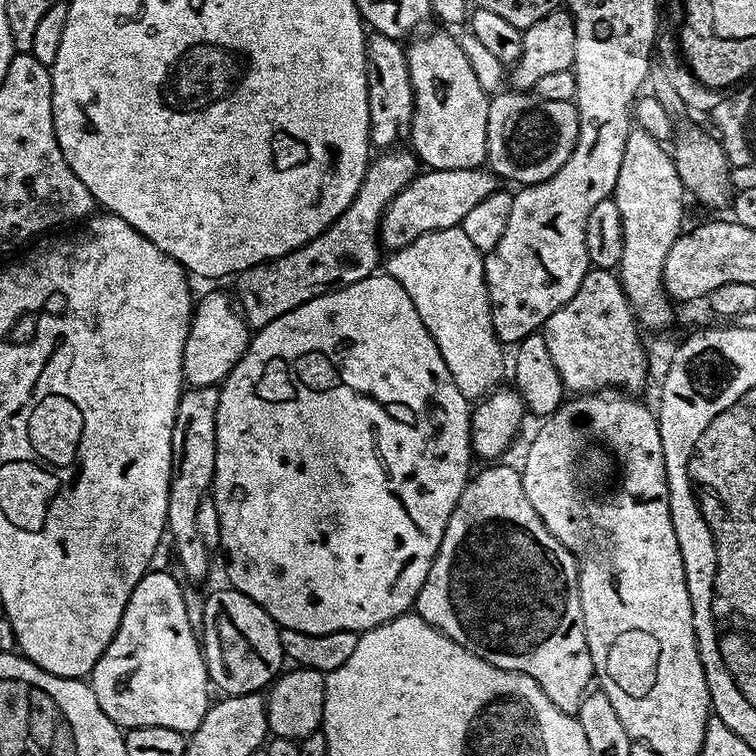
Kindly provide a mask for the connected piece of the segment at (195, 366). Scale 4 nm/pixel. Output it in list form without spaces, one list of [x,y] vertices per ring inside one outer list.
[[[208,292],[197,299],[192,314],[192,325],[186,338],[186,350],[182,358],[185,385],[219,385],[234,370],[234,366],[246,354],[250,343],[248,321],[244,319],[233,297],[224,292]]]

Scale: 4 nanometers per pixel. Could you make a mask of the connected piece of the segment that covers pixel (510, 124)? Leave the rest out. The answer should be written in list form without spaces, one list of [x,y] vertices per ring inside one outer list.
[[[501,90],[488,102],[487,165],[497,177],[522,186],[546,181],[570,158],[579,125],[573,101],[543,100],[528,90]]]

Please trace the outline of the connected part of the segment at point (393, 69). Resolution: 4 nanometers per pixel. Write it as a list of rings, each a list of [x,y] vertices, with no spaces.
[[[372,32],[367,37],[366,62],[368,63],[368,105],[370,106],[370,126],[368,134],[370,144],[376,150],[392,150],[409,139],[412,134],[412,115],[414,114],[414,94],[410,70],[408,69],[408,53],[405,45],[394,38],[386,38],[386,34]]]

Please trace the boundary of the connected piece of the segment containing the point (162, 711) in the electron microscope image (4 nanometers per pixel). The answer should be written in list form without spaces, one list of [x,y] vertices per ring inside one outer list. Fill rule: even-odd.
[[[150,570],[140,579],[138,586],[134,586],[134,594],[130,594],[130,602],[126,602],[122,622],[110,646],[106,646],[102,658],[98,658],[92,667],[90,683],[106,718],[113,720],[122,730],[166,726],[170,730],[190,734],[198,722],[206,718],[210,703],[208,667],[198,634],[190,626],[190,618],[186,618],[188,603],[184,600],[185,589],[180,588],[181,581],[176,581],[168,572],[156,571]]]

